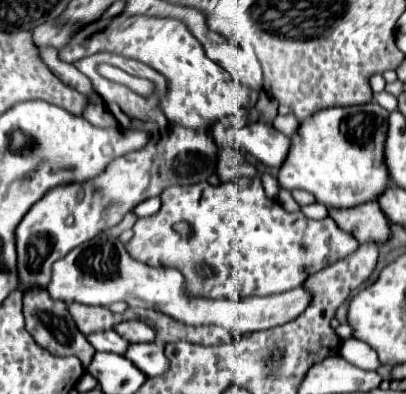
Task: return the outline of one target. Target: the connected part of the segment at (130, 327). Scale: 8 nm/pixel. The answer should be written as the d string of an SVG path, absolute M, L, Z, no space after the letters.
M141 320L123 322L123 324L119 324L119 328L115 328L115 332L119 332L125 340L129 340L133 344L139 344L139 342L157 342L157 336L155 336L153 328L149 328Z

